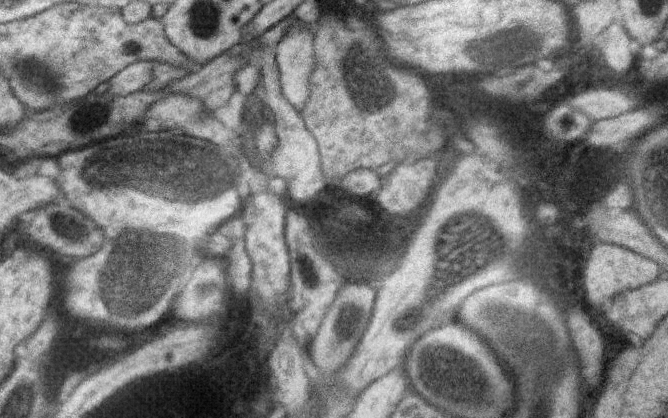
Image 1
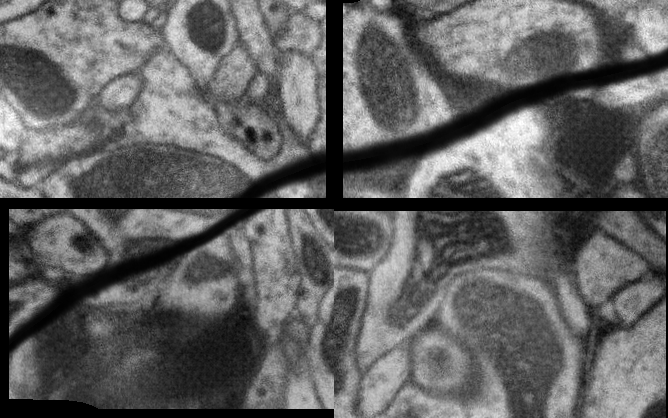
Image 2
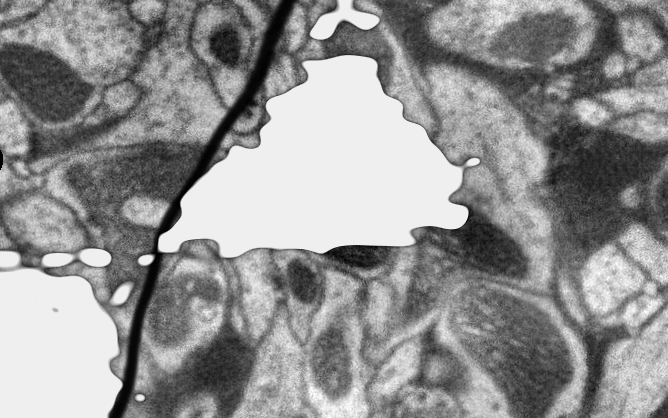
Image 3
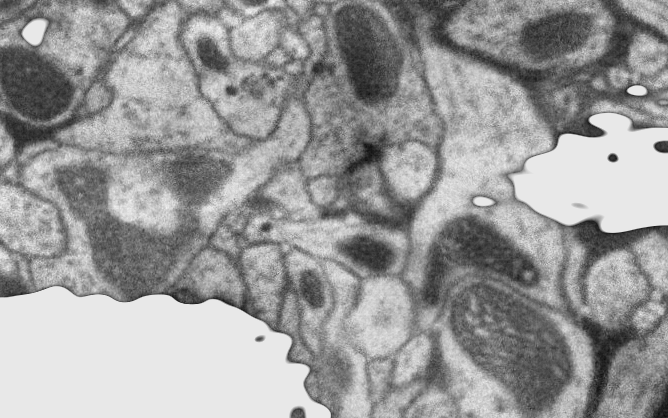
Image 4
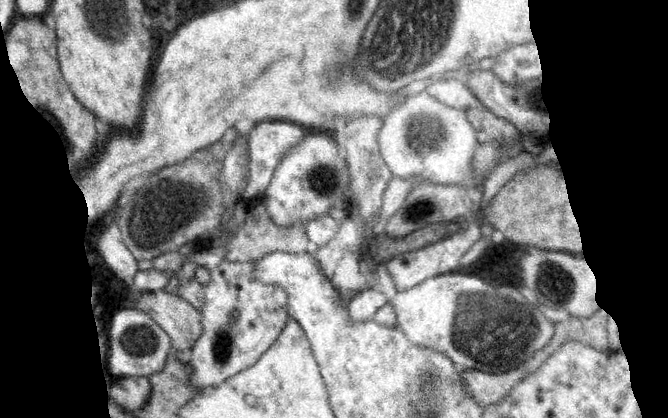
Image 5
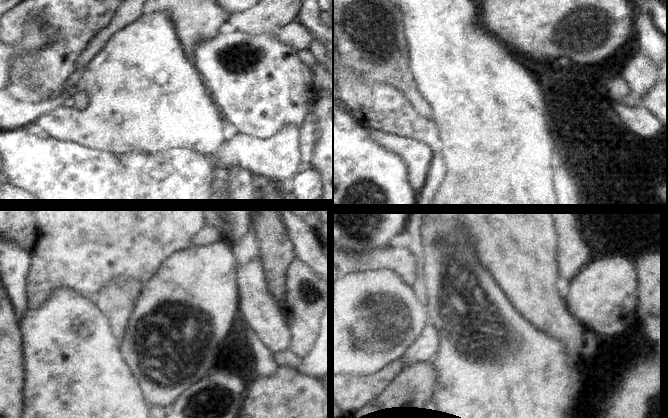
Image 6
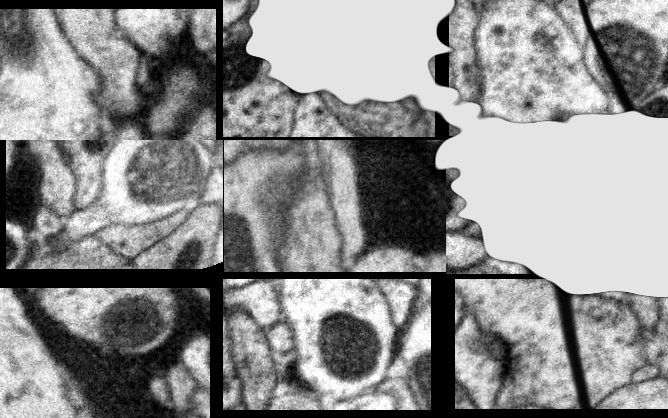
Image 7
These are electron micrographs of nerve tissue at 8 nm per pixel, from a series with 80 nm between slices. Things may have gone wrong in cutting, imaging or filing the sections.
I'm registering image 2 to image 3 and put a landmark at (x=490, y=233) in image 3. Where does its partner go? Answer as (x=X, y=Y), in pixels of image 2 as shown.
(x=485, y=217)

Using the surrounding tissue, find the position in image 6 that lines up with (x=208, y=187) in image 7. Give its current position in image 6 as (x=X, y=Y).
(x=426, y=339)

